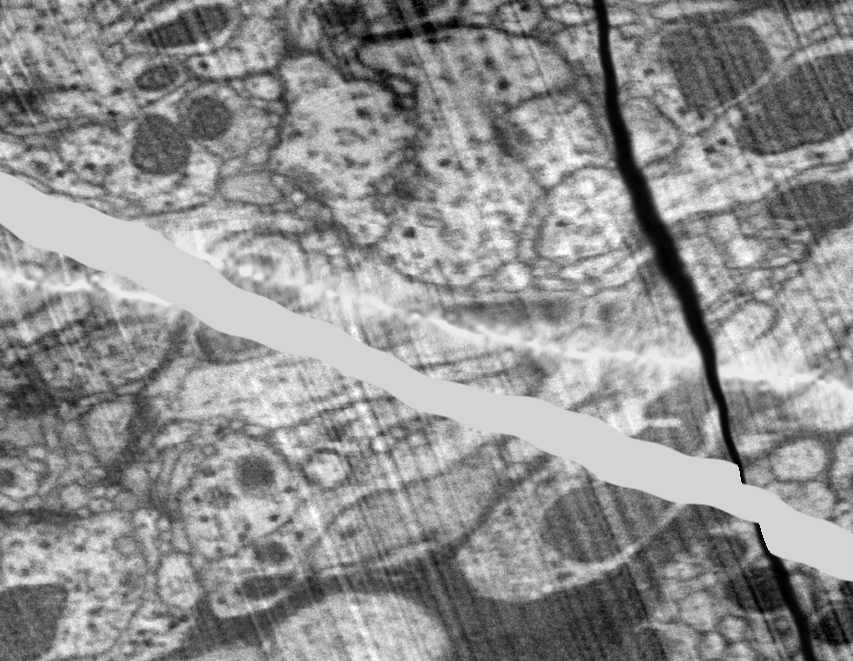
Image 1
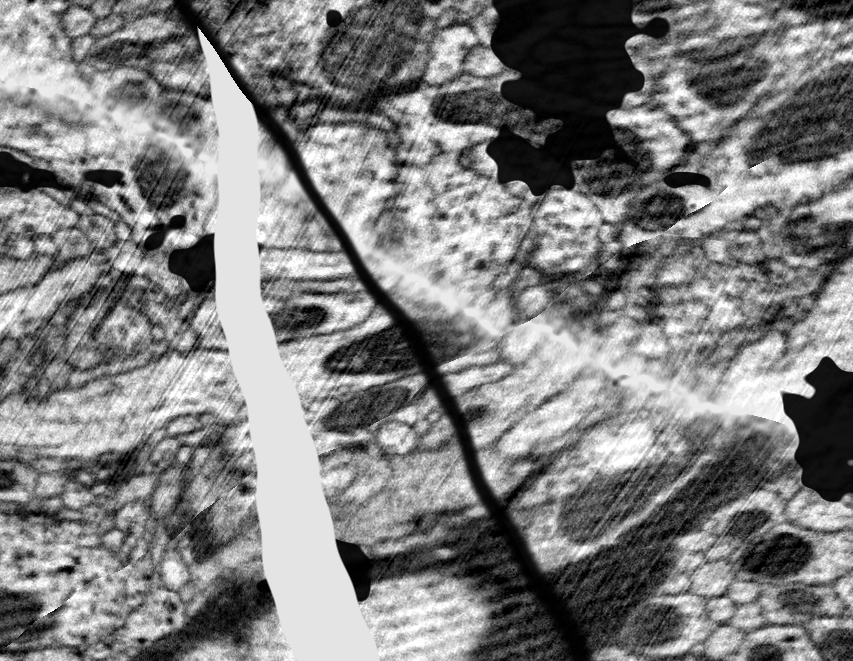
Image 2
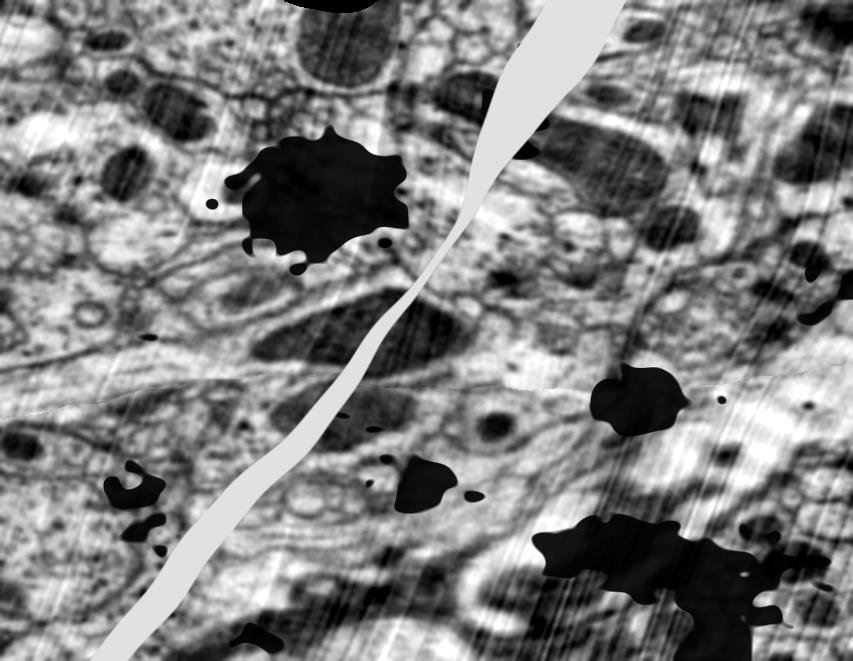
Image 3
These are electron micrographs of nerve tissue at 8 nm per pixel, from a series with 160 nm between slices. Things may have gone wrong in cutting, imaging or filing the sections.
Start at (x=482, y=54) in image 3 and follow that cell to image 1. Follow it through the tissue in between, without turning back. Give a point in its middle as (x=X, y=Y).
(x=522, y=17)

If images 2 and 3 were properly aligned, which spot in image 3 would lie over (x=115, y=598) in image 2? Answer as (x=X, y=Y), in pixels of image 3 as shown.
(x=108, y=575)

